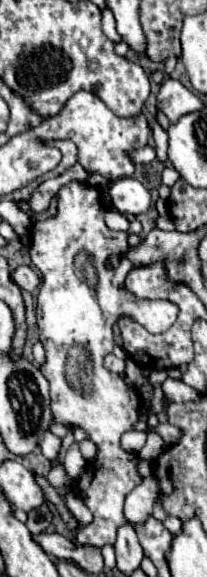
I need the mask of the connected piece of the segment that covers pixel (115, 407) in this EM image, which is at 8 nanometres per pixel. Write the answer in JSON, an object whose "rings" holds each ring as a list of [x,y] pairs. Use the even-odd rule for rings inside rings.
{"rings":[[[70,182],[68,186],[62,186],[58,192],[58,214],[44,222],[34,222],[32,226],[32,244],[30,244],[30,258],[42,272],[42,284],[38,294],[38,330],[40,330],[40,342],[46,350],[46,364],[40,368],[46,380],[50,382],[50,396],[52,396],[52,416],[54,422],[70,424],[72,428],[84,428],[90,434],[90,440],[98,446],[98,456],[92,460],[92,468],[86,468],[86,472],[76,480],[76,488],[80,490],[84,504],[92,510],[94,520],[86,528],[78,528],[76,540],[78,544],[92,544],[92,546],[104,546],[114,544],[116,540],[116,528],[126,524],[124,518],[124,498],[126,494],[138,486],[142,480],[136,474],[136,462],[138,456],[130,454],[120,448],[120,436],[126,430],[132,430],[132,426],[138,422],[138,408],[140,408],[140,396],[134,386],[128,386],[118,374],[108,372],[102,366],[104,354],[112,350],[112,326],[118,320],[118,316],[128,314],[130,318],[142,322],[142,326],[148,332],[164,332],[168,330],[174,320],[178,318],[178,306],[170,304],[170,300],[144,300],[128,292],[126,288],[118,288],[112,284],[114,268],[108,268],[108,260],[112,256],[120,256],[126,252],[126,232],[114,232],[106,228],[104,224],[104,208],[100,202],[100,190],[94,186],[88,186],[84,182]]]}

